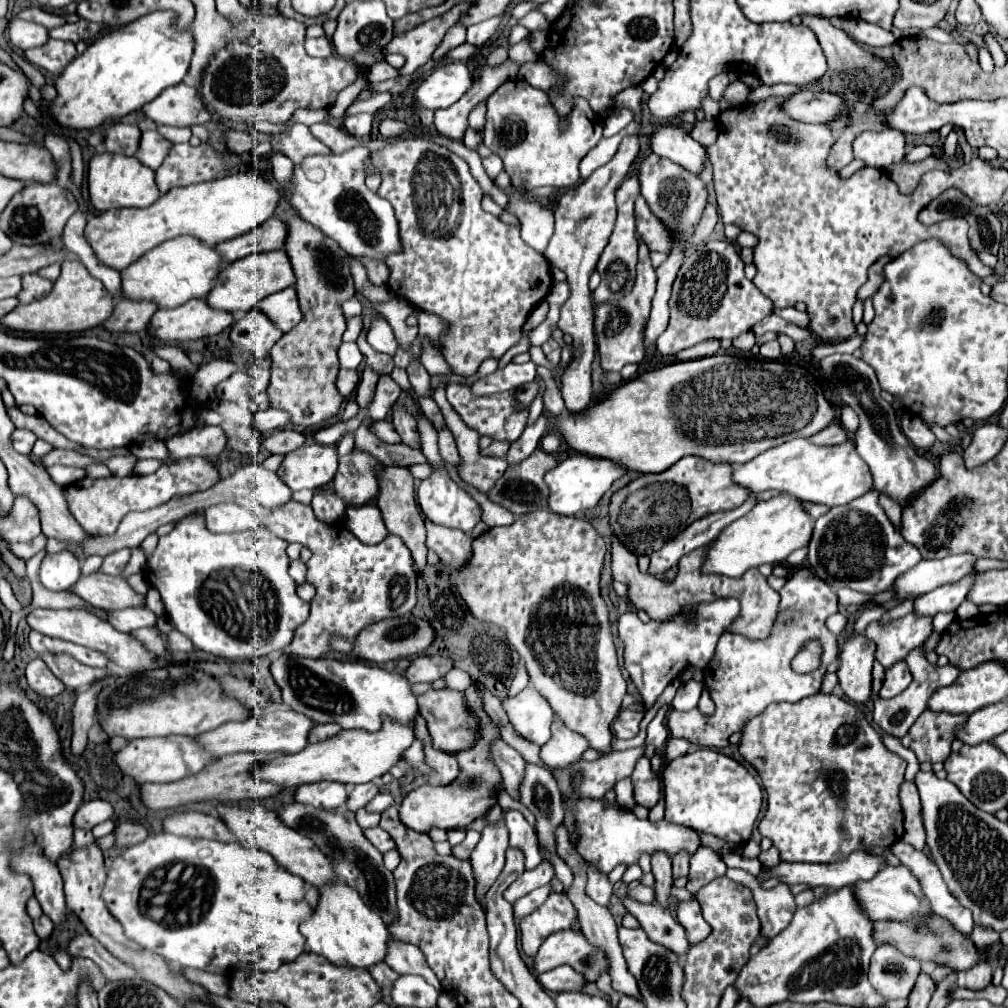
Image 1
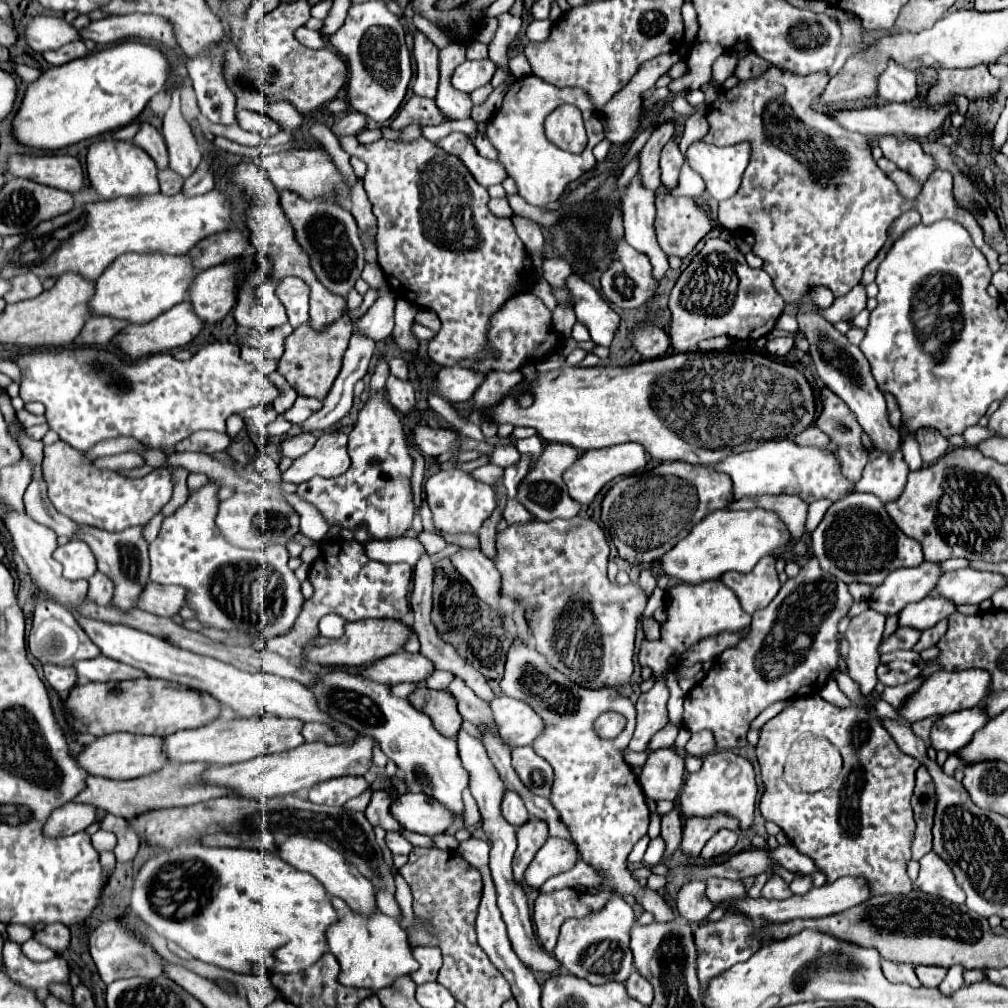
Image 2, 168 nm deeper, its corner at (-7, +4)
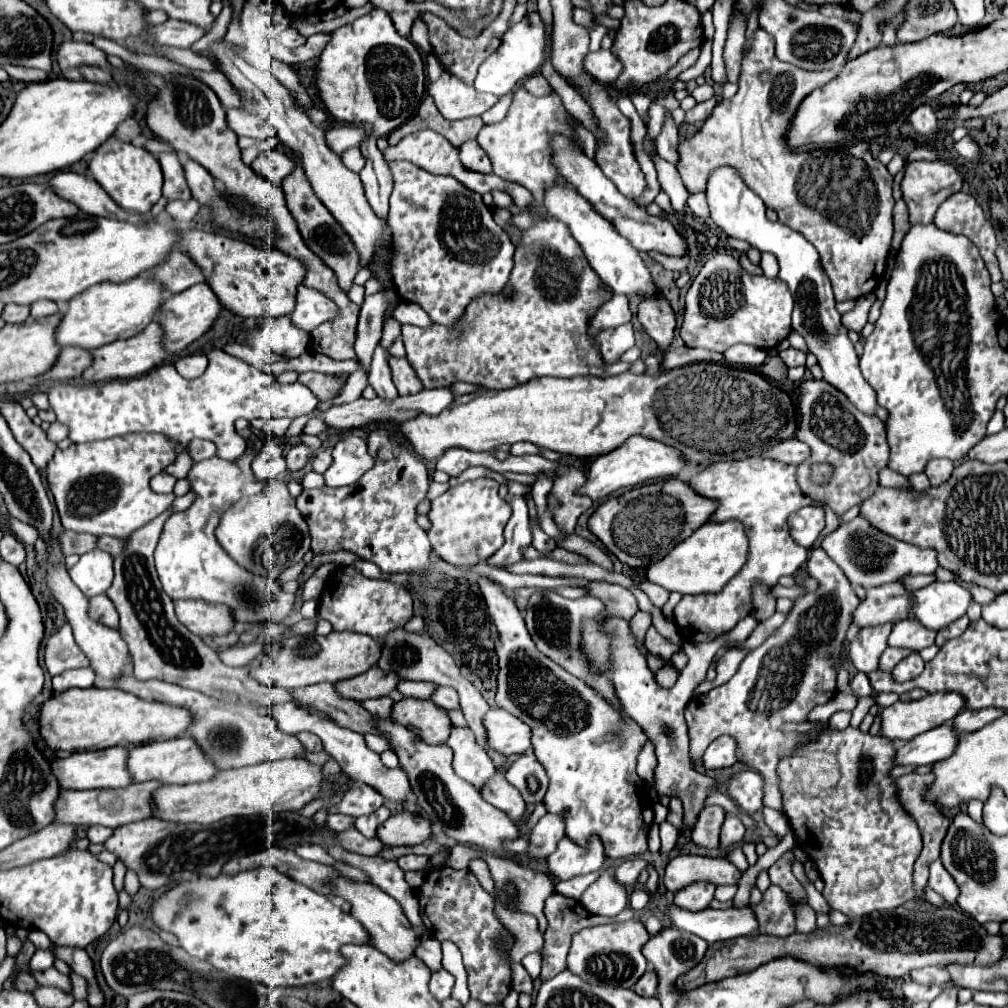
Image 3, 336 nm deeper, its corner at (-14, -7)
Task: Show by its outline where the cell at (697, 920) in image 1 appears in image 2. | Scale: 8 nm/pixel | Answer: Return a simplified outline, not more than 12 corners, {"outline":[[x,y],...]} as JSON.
{"outline":[[705,881],[677,893],[677,911],[689,925],[701,925],[715,905]]}

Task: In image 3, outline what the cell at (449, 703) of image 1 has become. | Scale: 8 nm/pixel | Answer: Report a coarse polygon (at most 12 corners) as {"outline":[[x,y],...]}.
{"outline":[[402,698],[390,720],[426,744],[444,744],[450,718],[432,700]]}

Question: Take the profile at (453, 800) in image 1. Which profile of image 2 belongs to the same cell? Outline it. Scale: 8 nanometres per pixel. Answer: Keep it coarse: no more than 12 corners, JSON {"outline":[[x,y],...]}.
{"outline":[[423,793],[399,795],[391,815],[409,831],[439,835],[455,813]]}

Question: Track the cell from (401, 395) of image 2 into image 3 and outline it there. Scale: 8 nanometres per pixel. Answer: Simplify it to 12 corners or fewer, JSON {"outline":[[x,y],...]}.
{"outline":[[390,356],[398,394],[414,394],[424,386],[410,362]]}

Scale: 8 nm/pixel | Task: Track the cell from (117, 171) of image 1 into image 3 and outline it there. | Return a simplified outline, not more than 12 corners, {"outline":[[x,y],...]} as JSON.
{"outline":[[110,136],[88,162],[92,178],[130,212],[162,196],[146,148]]}

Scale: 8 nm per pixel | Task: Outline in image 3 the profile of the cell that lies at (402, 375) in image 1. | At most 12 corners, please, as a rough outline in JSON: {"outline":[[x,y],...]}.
{"outline":[[476,478],[430,502],[432,550],[472,568],[504,544],[512,508]]}

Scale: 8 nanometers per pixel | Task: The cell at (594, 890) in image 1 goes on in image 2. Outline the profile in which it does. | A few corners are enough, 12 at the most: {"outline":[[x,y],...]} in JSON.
{"outline":[[631,905],[567,919],[553,955],[593,985],[633,971]]}

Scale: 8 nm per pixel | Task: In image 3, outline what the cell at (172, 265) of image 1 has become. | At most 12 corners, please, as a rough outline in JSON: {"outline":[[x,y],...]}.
{"outline":[[102,282],[68,300],[60,348],[94,350],[156,318],[162,286]]}

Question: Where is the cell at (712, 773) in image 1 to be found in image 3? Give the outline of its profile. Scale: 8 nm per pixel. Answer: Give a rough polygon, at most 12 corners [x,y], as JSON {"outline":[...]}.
{"outline":[[754,770],[736,774],[728,794],[746,812],[760,810],[764,778]]}

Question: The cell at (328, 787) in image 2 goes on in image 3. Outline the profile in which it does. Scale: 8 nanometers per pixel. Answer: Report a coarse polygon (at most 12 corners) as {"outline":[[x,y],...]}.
{"outline":[[354,784],[328,812],[360,818],[384,798],[368,784]]}

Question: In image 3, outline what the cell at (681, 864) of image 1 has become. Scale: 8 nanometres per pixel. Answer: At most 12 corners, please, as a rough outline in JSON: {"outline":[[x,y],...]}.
{"outline":[[706,806],[692,840],[706,848],[720,846],[722,806]]}

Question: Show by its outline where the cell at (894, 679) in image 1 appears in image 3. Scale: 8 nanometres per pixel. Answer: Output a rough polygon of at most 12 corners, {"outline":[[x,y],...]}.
{"outline":[[910,654],[896,664],[892,676],[906,682],[922,674],[924,660]]}

